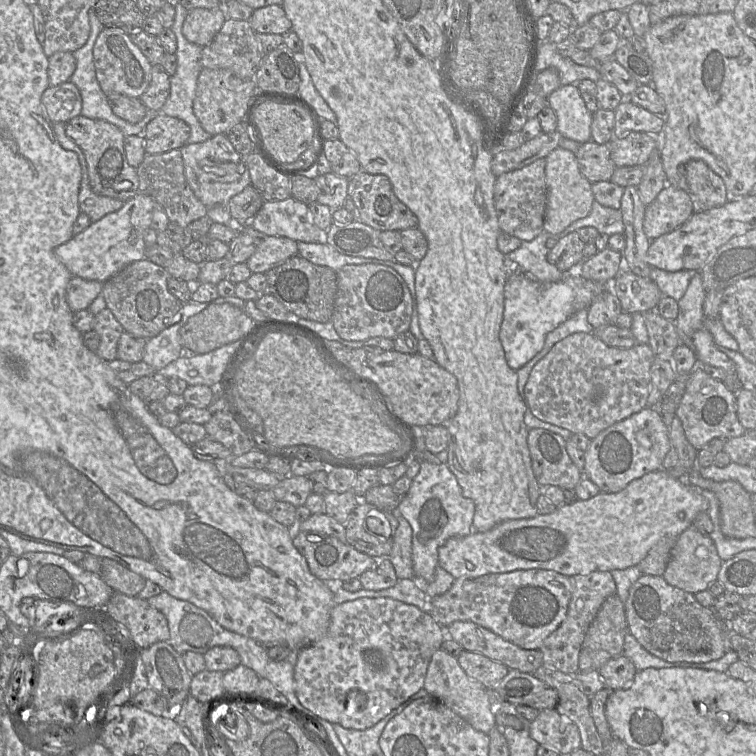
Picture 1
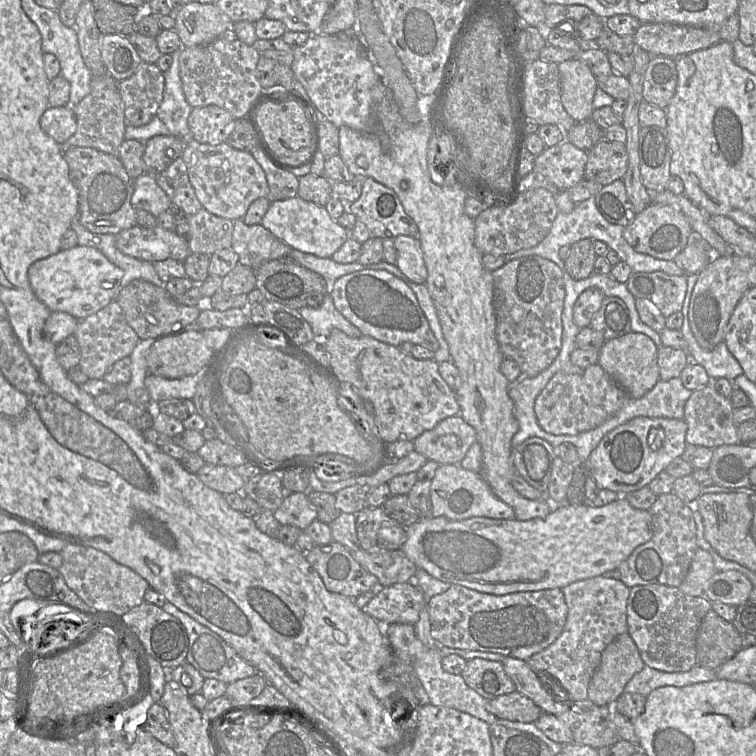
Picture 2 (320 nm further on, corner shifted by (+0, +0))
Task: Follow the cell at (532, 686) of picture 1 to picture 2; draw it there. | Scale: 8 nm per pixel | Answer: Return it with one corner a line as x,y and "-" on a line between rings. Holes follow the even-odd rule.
517,690
487,699
486,709
502,719
533,723
543,713
538,705

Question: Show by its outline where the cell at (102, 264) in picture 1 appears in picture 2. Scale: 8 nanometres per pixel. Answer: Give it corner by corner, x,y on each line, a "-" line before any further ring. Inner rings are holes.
80,245
37,260
28,268
28,279
35,296
51,312
66,312
78,320
96,313
115,300
123,275
123,270
98,249

